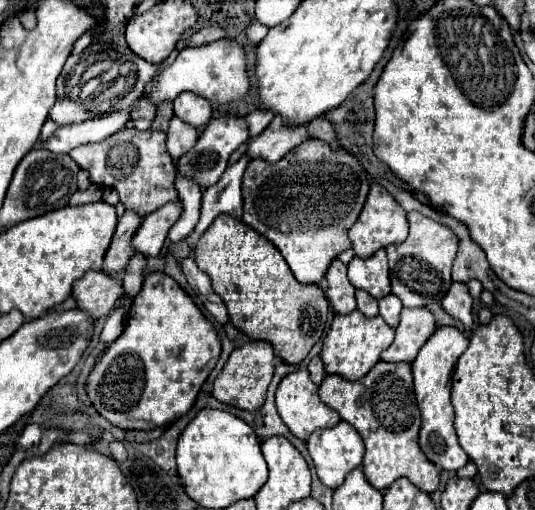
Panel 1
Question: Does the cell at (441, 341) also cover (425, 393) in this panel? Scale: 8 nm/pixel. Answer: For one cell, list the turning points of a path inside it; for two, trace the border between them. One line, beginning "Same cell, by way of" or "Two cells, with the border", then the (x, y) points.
Same cell, by way of (422, 389)

